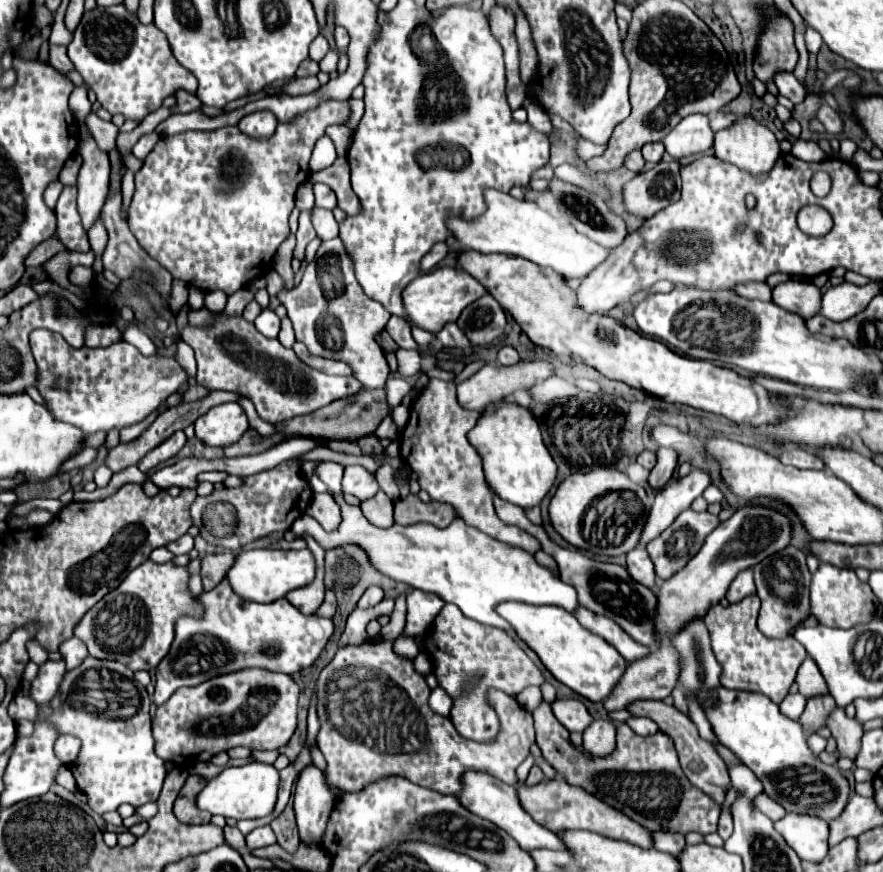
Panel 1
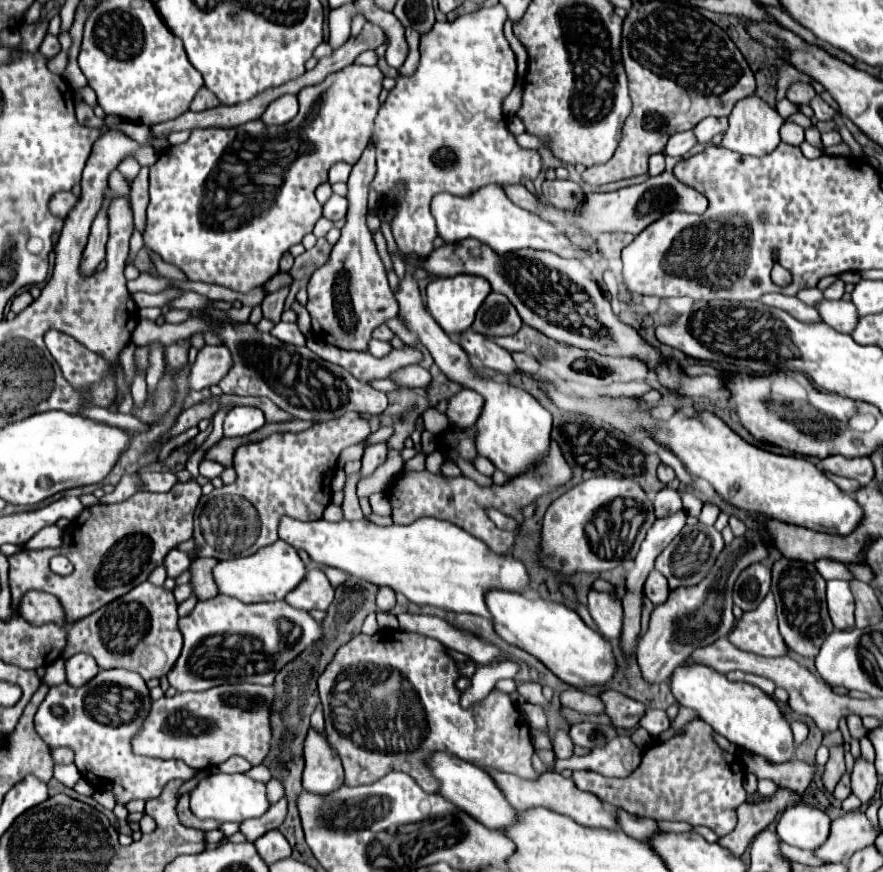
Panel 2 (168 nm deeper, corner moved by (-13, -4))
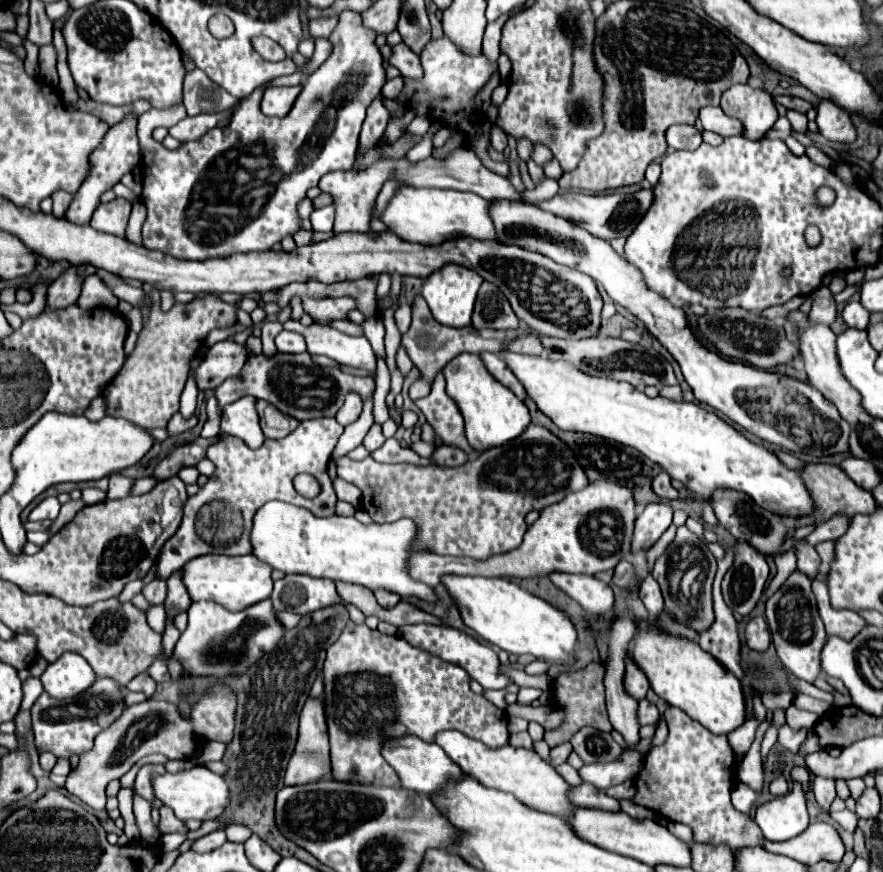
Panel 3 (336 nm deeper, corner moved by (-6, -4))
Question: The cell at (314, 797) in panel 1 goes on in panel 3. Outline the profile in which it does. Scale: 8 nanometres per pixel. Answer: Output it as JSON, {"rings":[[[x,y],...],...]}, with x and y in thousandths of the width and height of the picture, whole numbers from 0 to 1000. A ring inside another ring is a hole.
{"rings":[[[349,800],[340,817],[340,844],[337,844],[335,862],[326,874],[322,897],[326,901],[347,899],[353,894],[362,894],[369,888],[374,888],[374,856],[371,856],[371,839],[369,839],[369,819],[365,812],[365,800]]]}

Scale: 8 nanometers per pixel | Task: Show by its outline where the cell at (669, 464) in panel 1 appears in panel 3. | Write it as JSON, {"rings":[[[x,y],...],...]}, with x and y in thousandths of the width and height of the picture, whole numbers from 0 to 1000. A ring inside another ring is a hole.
{"rings":[[[757,578],[732,580],[732,585],[720,594],[713,635],[732,633],[734,628],[738,628],[759,601],[761,601],[761,583]]]}

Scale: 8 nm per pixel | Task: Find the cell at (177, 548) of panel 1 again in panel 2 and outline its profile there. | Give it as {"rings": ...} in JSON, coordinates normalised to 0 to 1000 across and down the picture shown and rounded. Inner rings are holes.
{"rings":[[[196,631],[189,635],[187,640],[187,651],[189,651],[189,661],[200,663],[207,654],[212,654],[219,644],[219,635],[216,633],[207,633],[207,631]]]}

